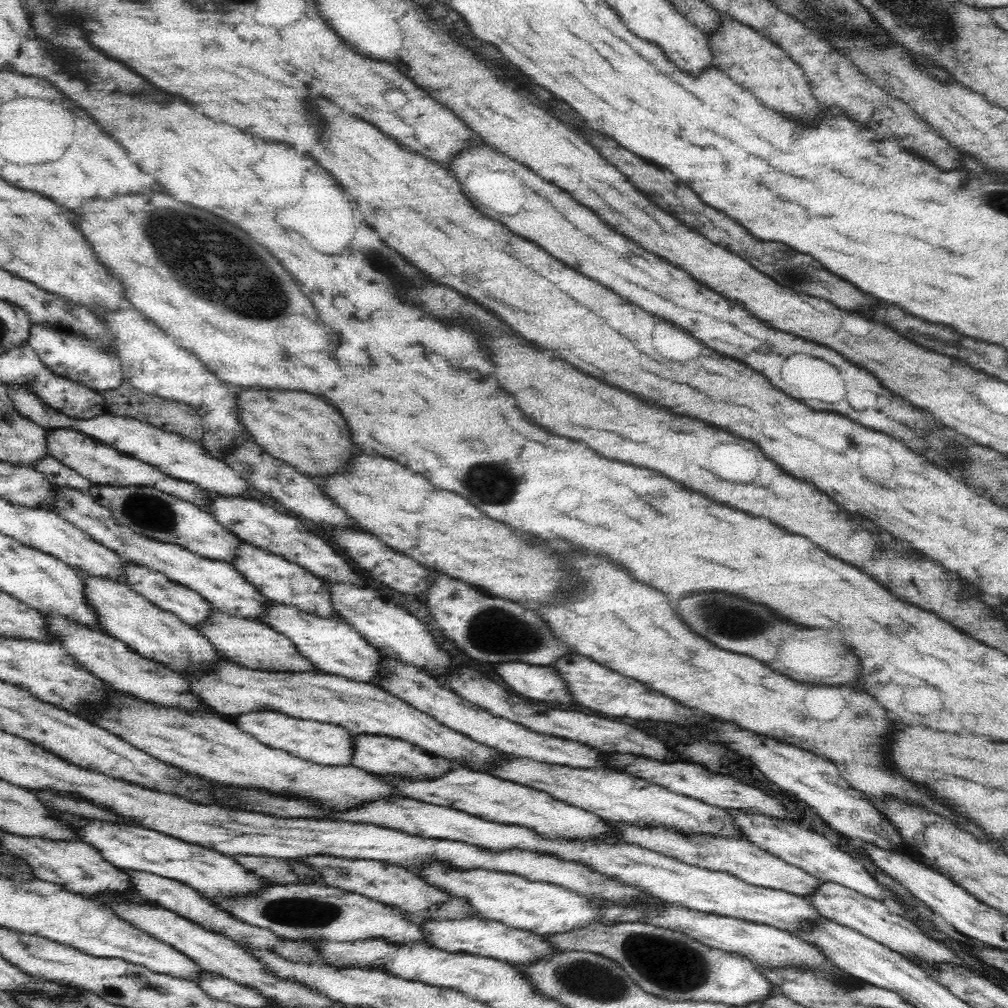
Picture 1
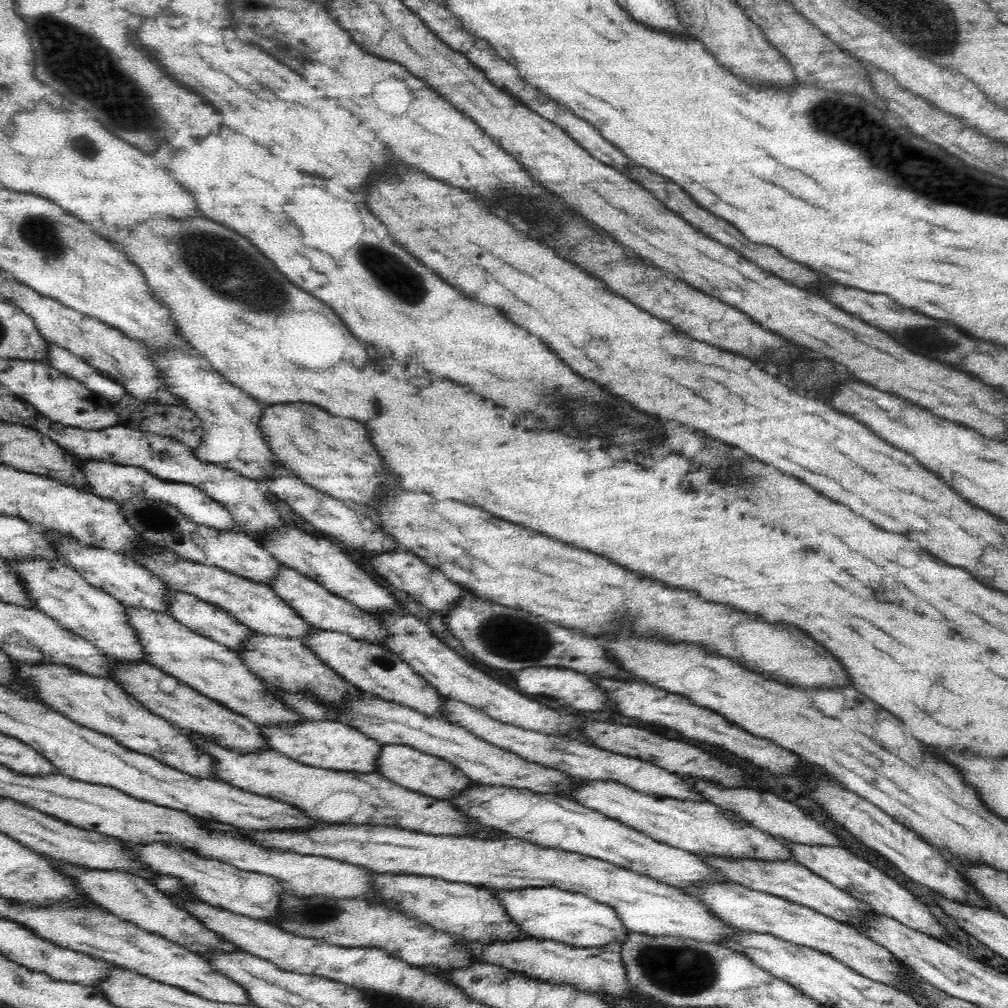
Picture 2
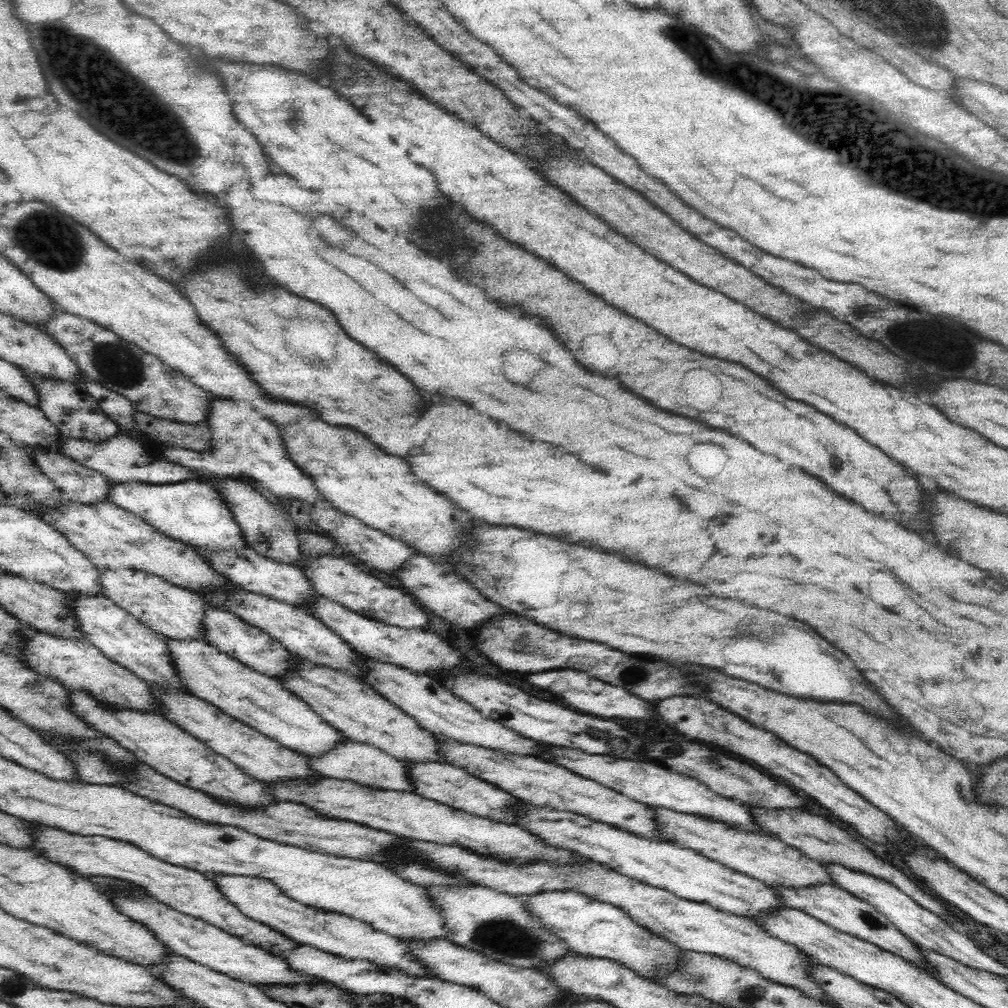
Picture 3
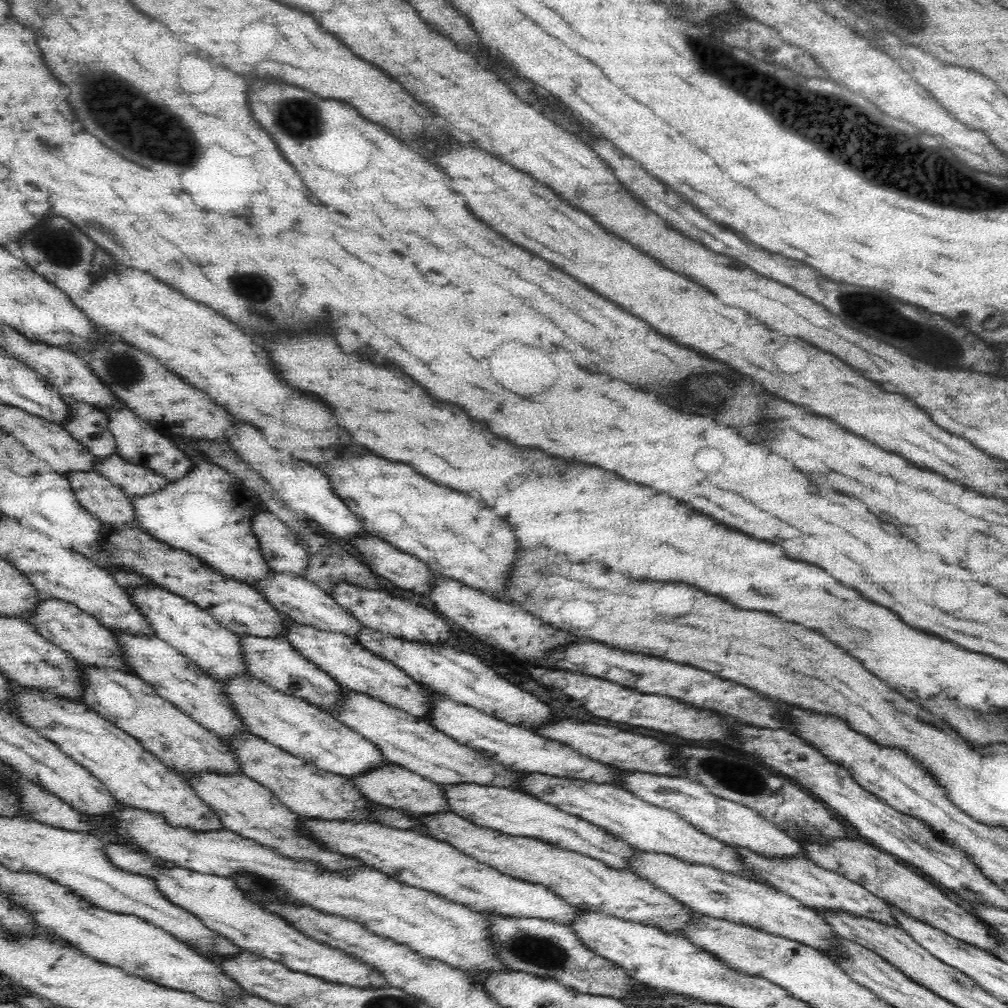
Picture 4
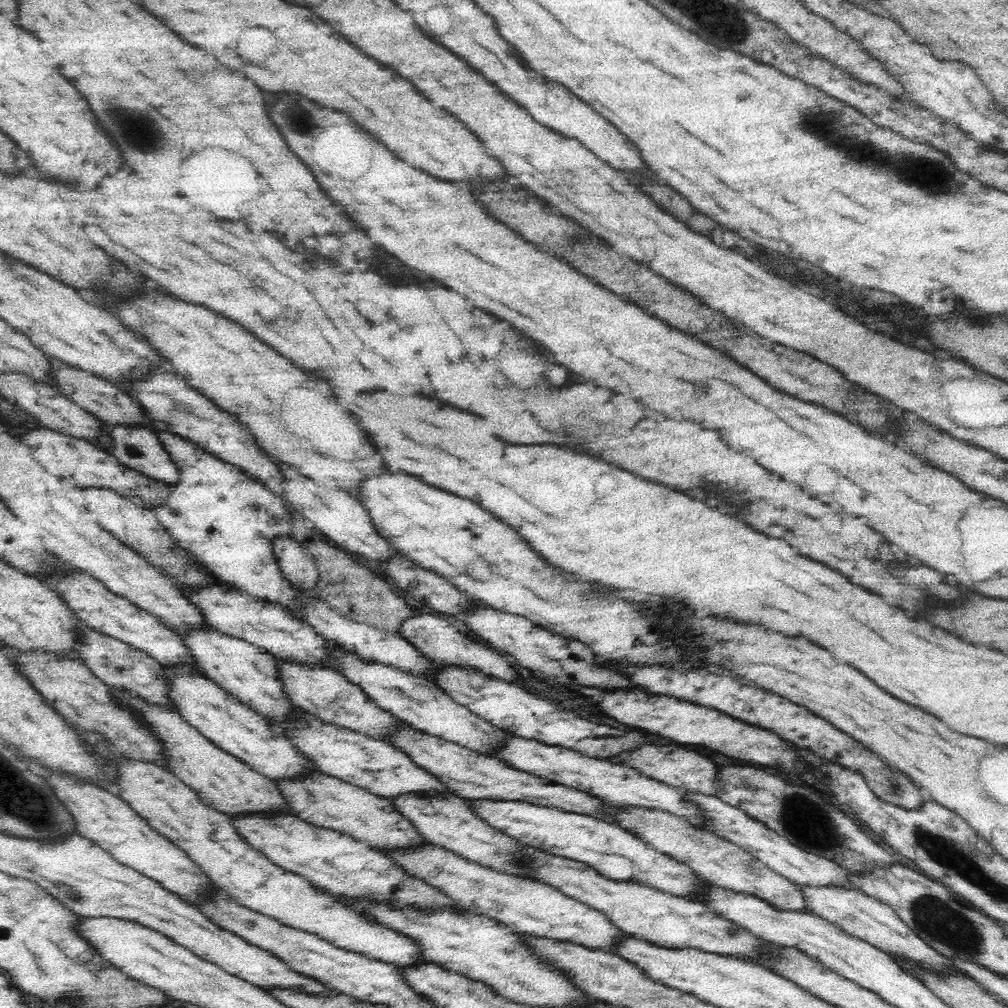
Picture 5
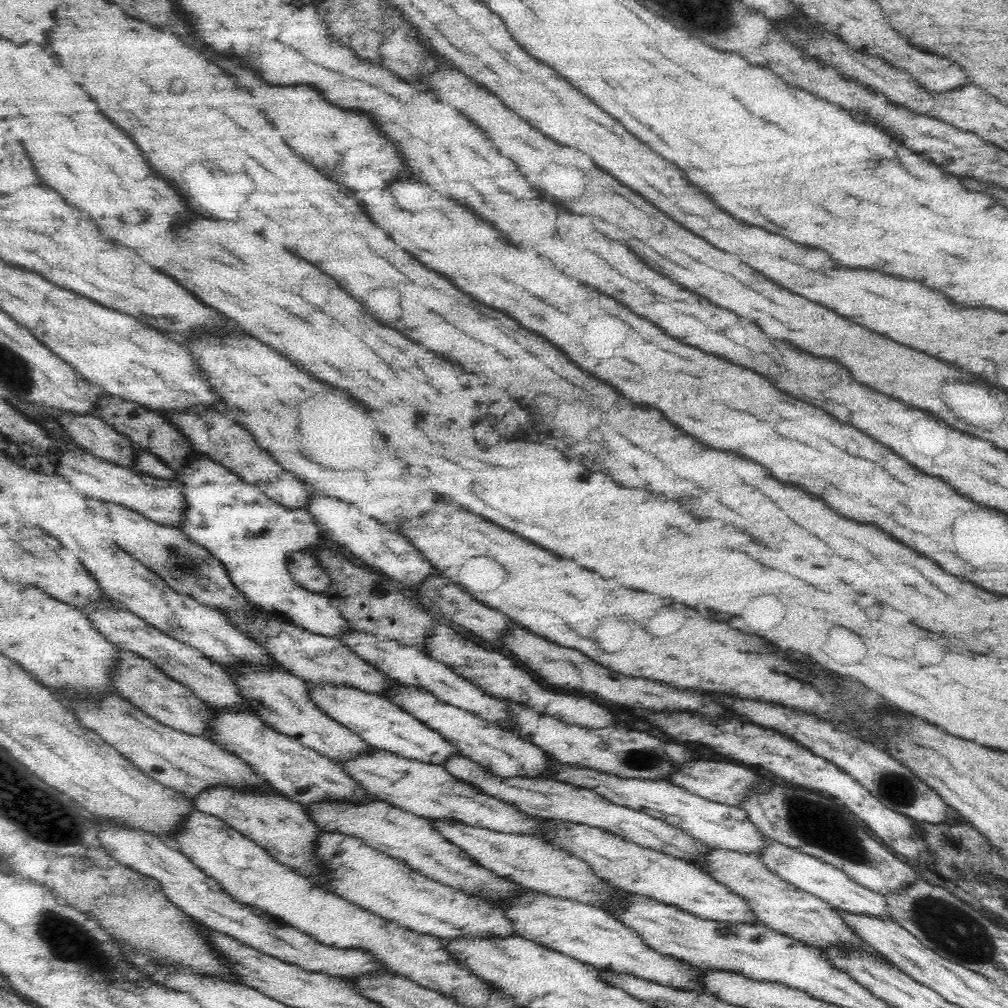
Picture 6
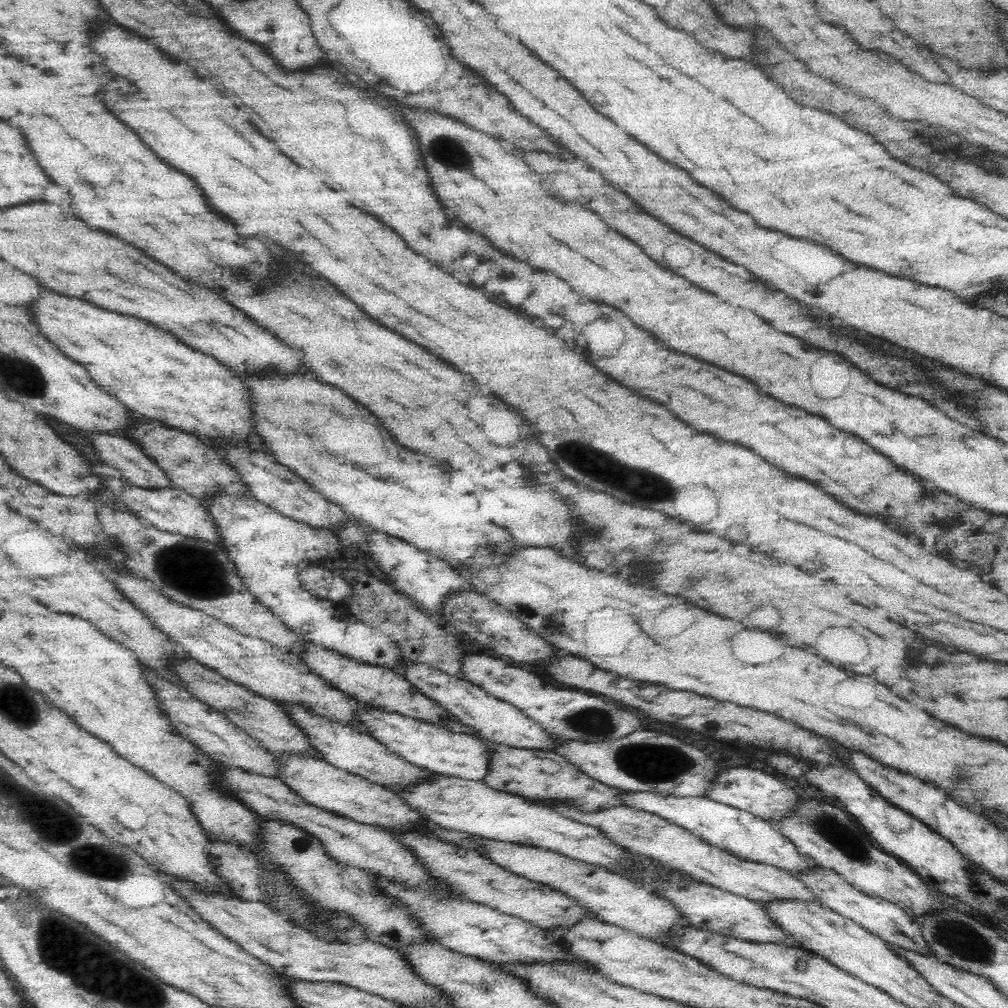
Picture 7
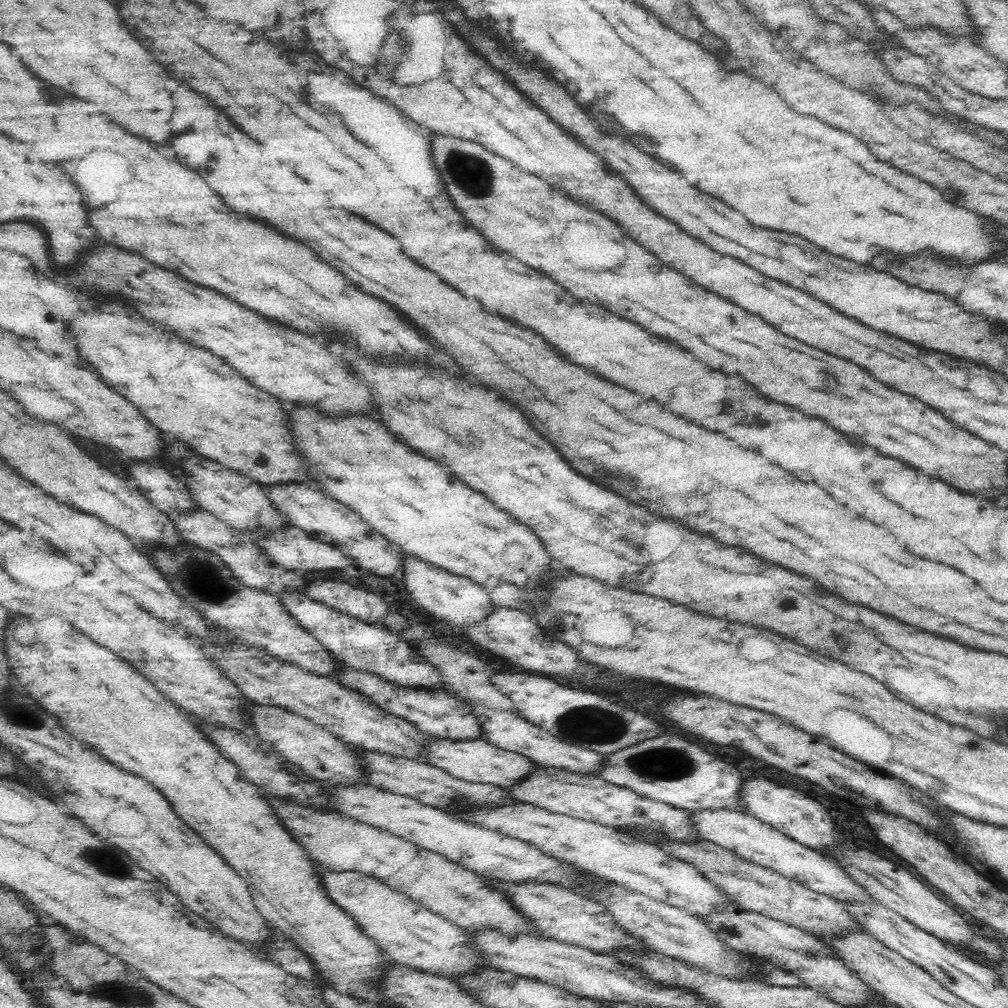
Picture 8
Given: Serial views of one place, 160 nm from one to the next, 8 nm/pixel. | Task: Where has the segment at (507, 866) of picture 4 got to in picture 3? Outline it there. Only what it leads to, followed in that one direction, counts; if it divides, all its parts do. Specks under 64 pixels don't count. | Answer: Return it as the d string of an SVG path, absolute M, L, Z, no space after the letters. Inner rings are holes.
M320 778L320 782L290 782L269 787L278 801L289 801L312 808L316 813L336 820L348 820L376 830L396 834L402 840L413 839L446 848L462 848L478 856L496 857L504 863L518 867L532 863L550 865L583 865L592 860L572 853L568 849L552 847L536 834L518 825L507 825L471 816L434 800L427 800L410 792L385 792L363 788L344 780Z

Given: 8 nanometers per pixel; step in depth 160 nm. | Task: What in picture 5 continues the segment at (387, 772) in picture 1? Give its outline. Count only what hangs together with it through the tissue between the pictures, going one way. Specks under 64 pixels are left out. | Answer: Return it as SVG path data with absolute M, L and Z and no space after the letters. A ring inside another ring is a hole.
M476 800L472 801L472 811L478 819L500 829L522 845L586 864L608 880L644 885L705 904L705 883L687 864L656 851L614 823L519 801Z

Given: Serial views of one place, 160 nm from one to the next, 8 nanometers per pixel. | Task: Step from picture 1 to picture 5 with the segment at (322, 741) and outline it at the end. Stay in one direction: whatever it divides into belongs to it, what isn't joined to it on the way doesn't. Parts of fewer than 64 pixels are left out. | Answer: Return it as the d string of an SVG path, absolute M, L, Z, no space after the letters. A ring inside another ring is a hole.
M412 795L396 797L392 802L396 806L396 811L400 812L404 819L411 821L426 843L439 845L445 850L454 852L458 857L491 868L493 871L535 880L531 878L533 858L526 855L528 846L478 819L464 799L456 796L443 798L439 795L429 798Z

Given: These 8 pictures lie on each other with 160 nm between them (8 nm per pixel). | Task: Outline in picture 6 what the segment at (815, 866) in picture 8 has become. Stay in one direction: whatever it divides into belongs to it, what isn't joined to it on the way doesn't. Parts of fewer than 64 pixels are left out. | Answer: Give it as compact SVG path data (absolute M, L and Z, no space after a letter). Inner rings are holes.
M557 762L553 766L553 770L556 781L572 784L577 788L586 788L613 804L664 820L712 849L759 856L768 844L772 844L772 840L768 839L763 832L760 832L760 829L750 821L748 813L741 807L730 807L726 804L705 800L703 797L688 792L688 790L668 781L621 780L616 776L606 776L588 768L578 768Z

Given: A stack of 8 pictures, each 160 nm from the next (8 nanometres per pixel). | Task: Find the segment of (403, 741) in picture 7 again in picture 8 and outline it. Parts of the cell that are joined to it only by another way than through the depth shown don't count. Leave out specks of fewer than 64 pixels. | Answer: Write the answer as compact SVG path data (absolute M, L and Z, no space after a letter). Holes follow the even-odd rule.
M432 739L421 754L421 760L429 765L441 768L459 780L464 780L475 784L492 784L492 788L501 787L504 792L508 789L524 784L539 766L528 757L517 752L510 752L503 748L498 748L486 739L452 741L448 739Z

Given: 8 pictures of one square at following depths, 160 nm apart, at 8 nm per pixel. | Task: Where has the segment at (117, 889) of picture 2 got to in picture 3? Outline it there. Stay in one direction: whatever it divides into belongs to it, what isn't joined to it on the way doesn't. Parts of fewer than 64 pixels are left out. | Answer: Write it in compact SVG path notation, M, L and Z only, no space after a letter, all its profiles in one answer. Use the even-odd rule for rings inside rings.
M124 893L111 900L120 913L128 916L132 921L141 922L148 929L155 933L172 953L191 960L193 963L208 967L213 971L222 973L240 983L251 984L261 988L266 987L297 987L298 985L310 985L328 982L308 976L301 972L294 972L285 961L284 957L272 954L264 949L260 949L250 943L246 944L236 936L229 935L216 925L208 924L204 920L197 920L192 916L186 916L162 904L154 897L124 897Z

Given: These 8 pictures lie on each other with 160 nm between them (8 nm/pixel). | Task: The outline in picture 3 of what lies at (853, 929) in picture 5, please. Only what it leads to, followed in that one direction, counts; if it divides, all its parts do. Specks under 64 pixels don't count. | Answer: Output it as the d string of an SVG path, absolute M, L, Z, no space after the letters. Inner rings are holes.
M655 808L655 810L659 832L664 834L668 841L677 846L694 850L707 856L710 860L716 860L736 872L756 878L770 887L790 887L792 889L803 889L816 885L838 887L822 863L812 860L800 850L787 846L777 838L748 834L738 829L726 827L720 822L679 814L664 808Z

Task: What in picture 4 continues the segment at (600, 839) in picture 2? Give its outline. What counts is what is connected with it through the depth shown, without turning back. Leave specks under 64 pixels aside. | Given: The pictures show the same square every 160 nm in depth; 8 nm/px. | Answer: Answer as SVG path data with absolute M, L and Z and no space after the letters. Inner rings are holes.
M638 851L638 854L631 858L629 866L641 879L665 890L698 915L784 937L828 955L836 964L839 961L837 940L842 938L833 926L814 910L774 887L736 877L712 867L684 863L672 856L654 852Z

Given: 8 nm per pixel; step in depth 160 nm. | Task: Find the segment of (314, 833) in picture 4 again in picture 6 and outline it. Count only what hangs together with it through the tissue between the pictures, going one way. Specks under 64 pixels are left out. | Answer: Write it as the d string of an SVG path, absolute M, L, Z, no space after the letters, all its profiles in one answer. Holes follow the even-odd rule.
M530 891L514 901L510 908L506 905L502 910L505 910L508 920L514 923L516 934L599 970L634 975L644 981L676 990L707 992L703 984L704 969L652 950L635 930L600 908Z

